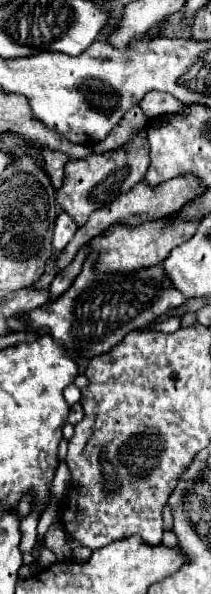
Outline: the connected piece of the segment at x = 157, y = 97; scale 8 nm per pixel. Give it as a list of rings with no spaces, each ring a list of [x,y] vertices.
[[[148,92],[146,98],[142,98],[142,112],[148,118],[174,114],[174,112],[180,112],[182,108],[184,108],[184,104],[166,92]]]

